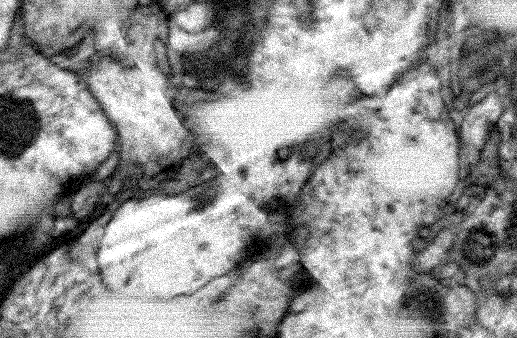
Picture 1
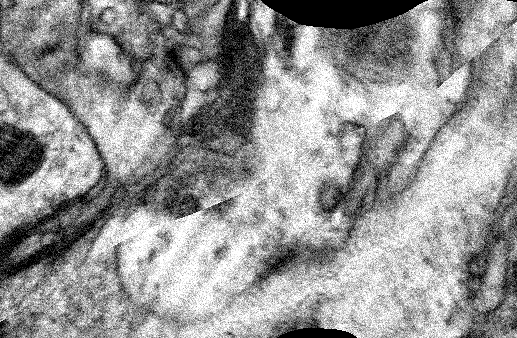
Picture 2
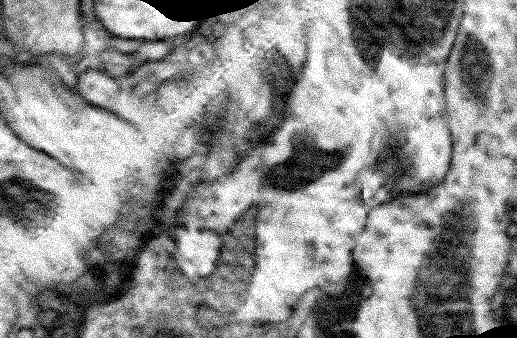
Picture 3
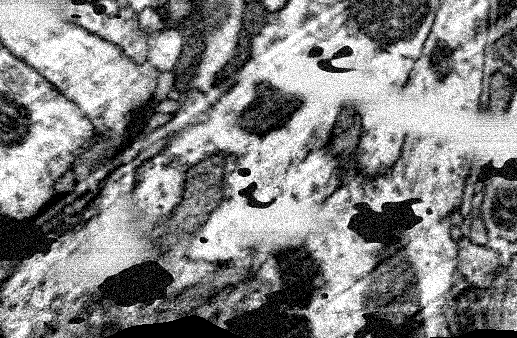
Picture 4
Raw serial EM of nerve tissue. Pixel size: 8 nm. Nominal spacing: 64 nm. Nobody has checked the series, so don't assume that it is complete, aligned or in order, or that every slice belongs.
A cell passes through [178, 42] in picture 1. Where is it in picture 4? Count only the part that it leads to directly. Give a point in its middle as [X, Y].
[166, 83]

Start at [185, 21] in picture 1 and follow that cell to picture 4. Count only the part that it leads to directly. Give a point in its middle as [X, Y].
[165, 46]

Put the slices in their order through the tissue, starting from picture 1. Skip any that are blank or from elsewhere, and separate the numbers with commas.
1, 2, 4, 3

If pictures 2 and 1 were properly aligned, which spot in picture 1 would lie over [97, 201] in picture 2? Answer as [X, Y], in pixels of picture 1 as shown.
[108, 182]

